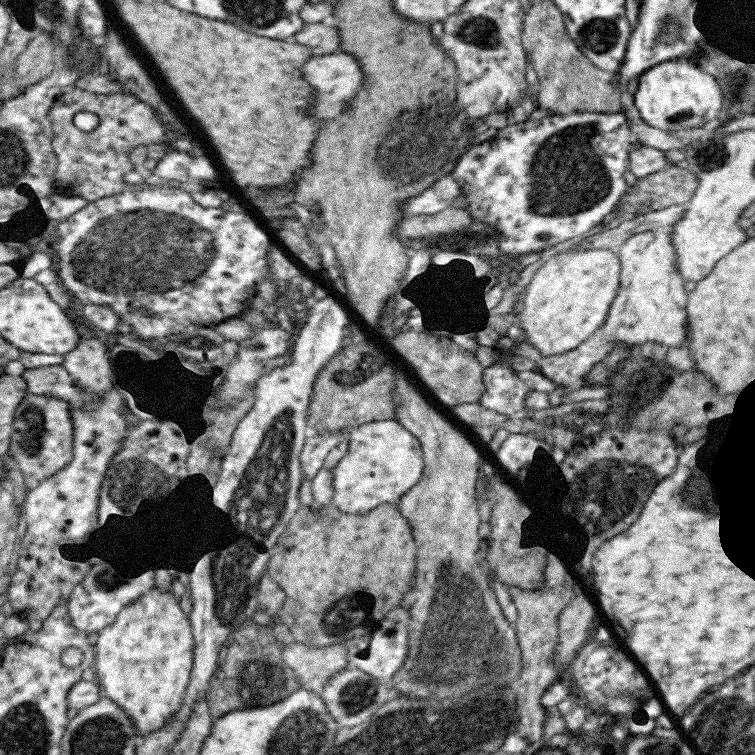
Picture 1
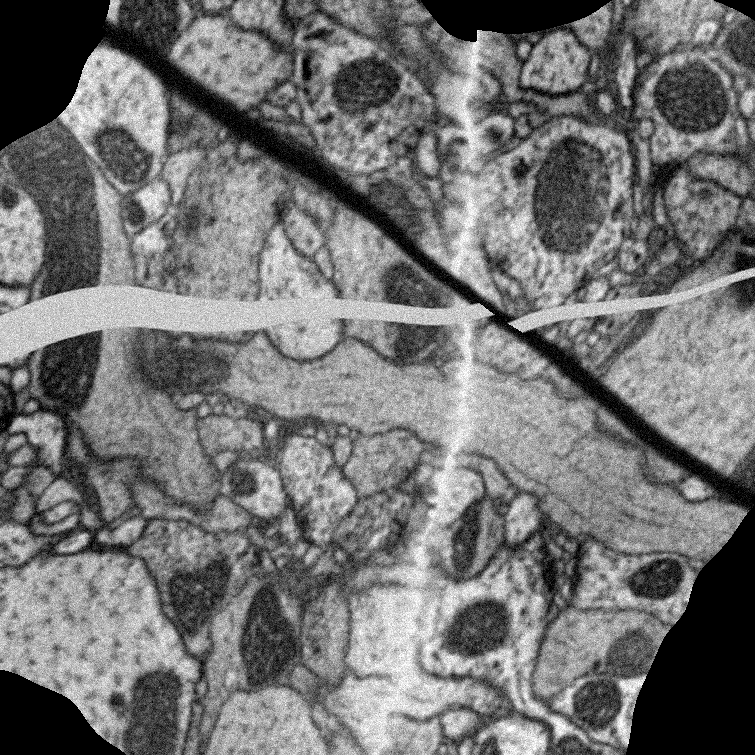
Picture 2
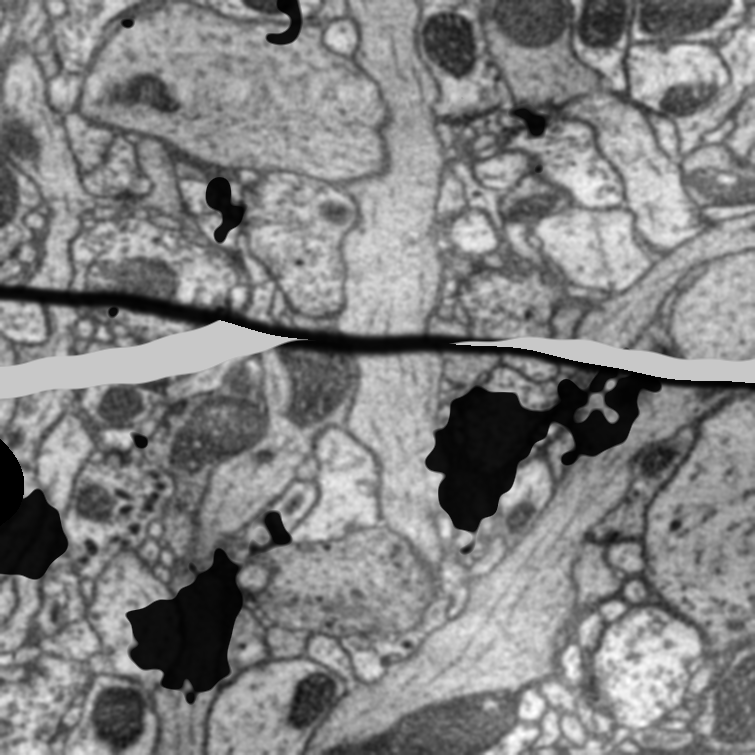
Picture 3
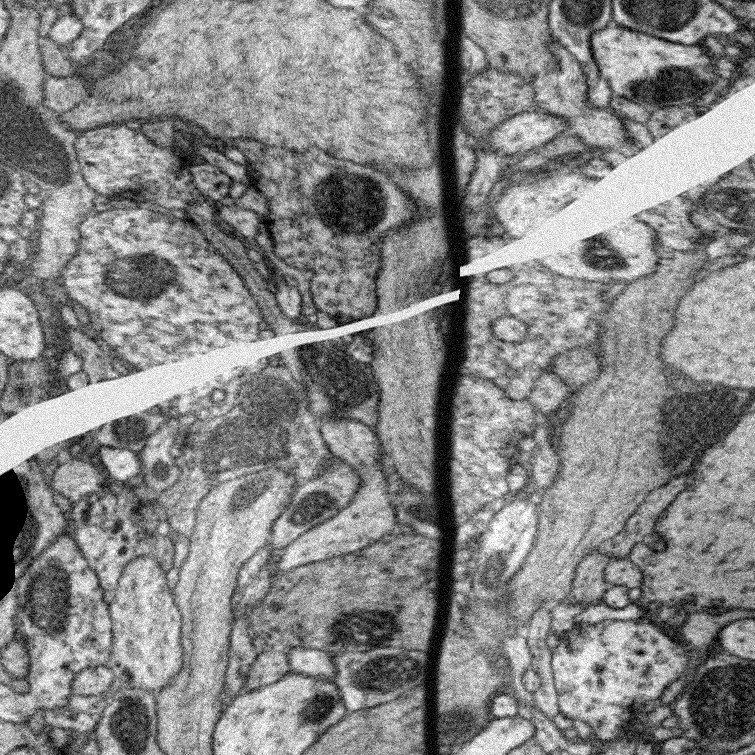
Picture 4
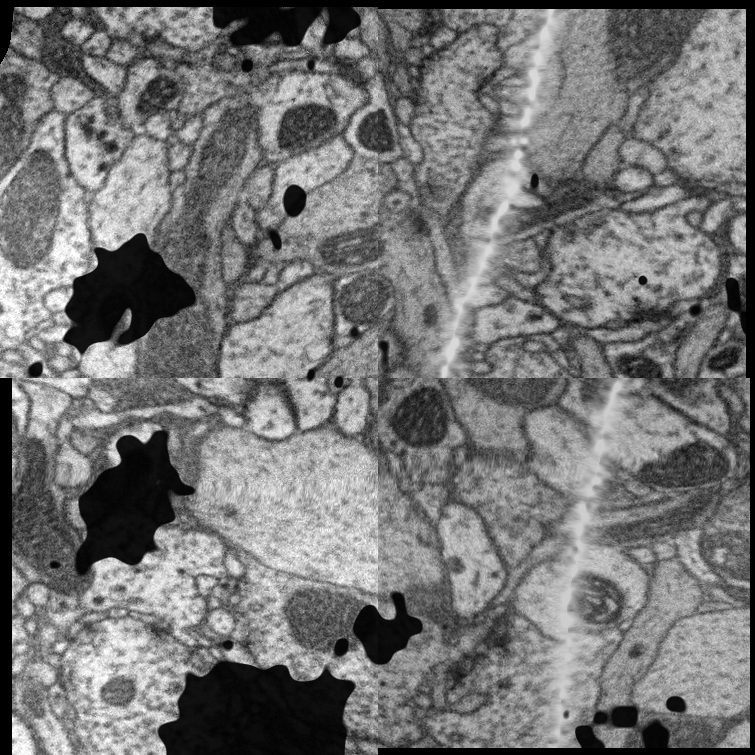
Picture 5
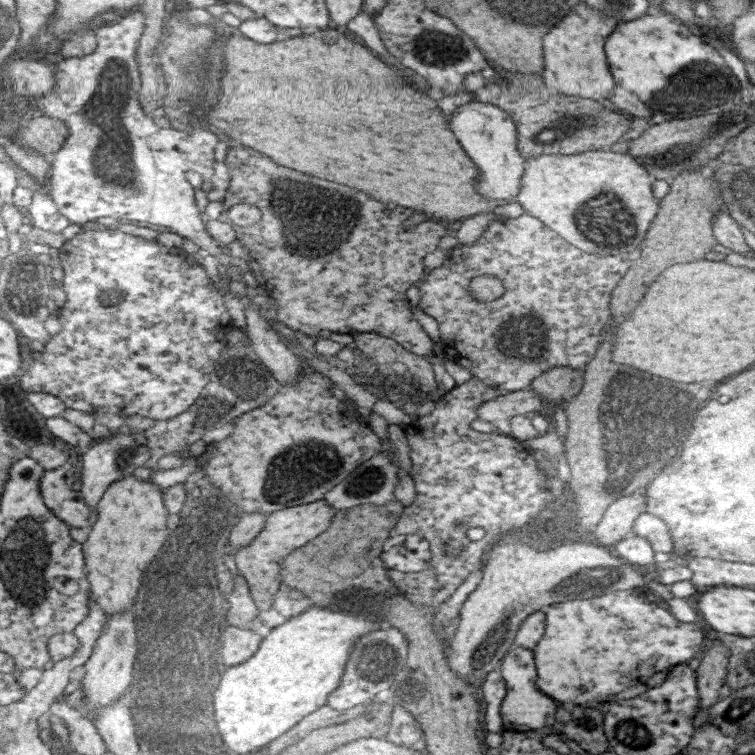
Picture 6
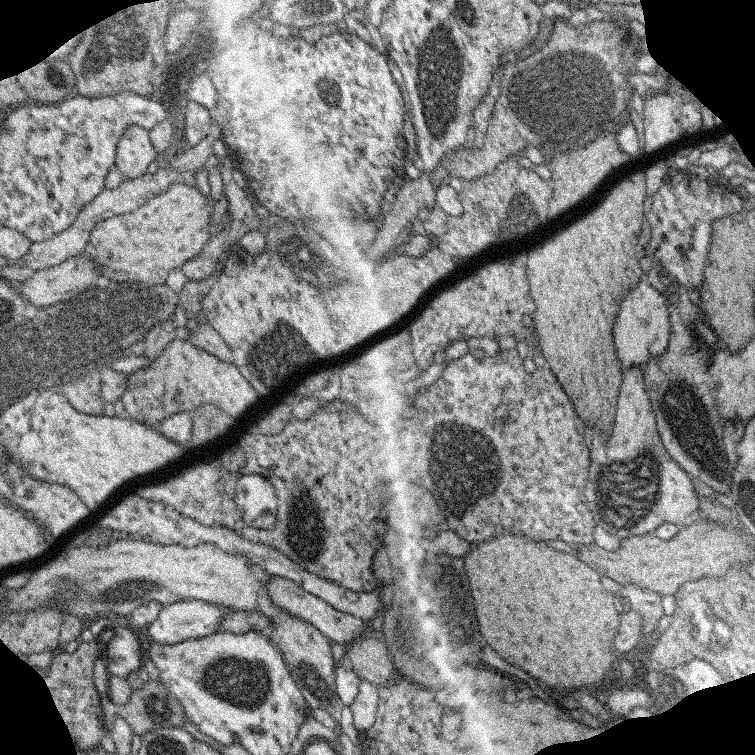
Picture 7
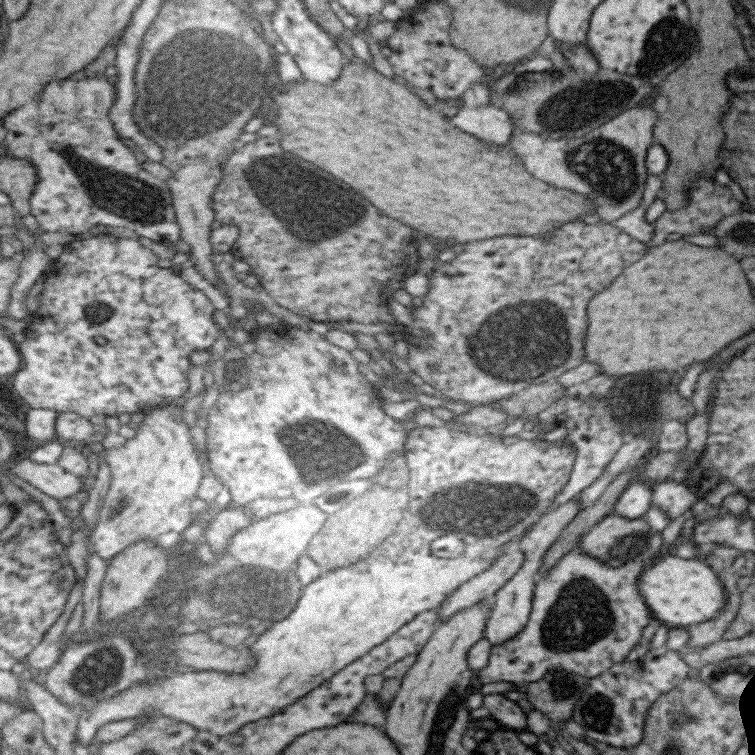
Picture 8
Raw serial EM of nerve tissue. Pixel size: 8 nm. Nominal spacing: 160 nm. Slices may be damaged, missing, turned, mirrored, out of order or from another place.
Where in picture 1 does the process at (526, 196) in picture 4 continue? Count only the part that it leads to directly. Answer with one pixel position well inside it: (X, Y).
(567, 299)

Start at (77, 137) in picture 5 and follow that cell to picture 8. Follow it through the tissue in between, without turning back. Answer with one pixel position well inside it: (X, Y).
(50, 478)

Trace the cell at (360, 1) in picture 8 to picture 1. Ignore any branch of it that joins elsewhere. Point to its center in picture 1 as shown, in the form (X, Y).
(336, 79)

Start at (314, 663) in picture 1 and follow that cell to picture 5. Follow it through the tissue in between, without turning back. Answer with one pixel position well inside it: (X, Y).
(251, 299)

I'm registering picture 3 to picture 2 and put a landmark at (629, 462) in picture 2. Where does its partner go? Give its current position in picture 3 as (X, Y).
(358, 123)

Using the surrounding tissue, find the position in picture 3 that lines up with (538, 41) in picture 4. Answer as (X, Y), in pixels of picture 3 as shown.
(562, 60)

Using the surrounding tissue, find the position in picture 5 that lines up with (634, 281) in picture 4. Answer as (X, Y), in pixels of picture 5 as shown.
(631, 636)

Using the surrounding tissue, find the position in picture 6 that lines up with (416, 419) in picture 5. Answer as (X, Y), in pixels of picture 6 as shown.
(439, 46)

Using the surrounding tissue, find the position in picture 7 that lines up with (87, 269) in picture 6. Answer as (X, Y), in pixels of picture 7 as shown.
(349, 66)

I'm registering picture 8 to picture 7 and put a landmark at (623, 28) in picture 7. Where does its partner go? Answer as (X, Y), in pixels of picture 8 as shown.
(174, 5)

